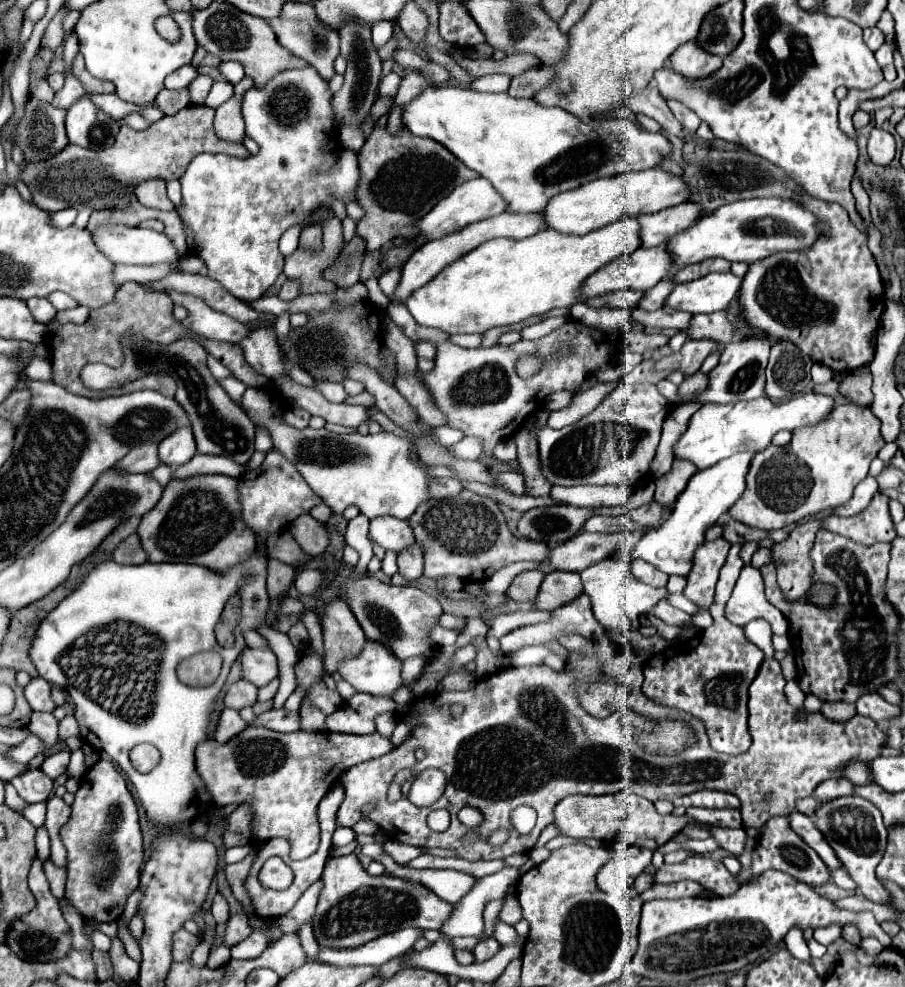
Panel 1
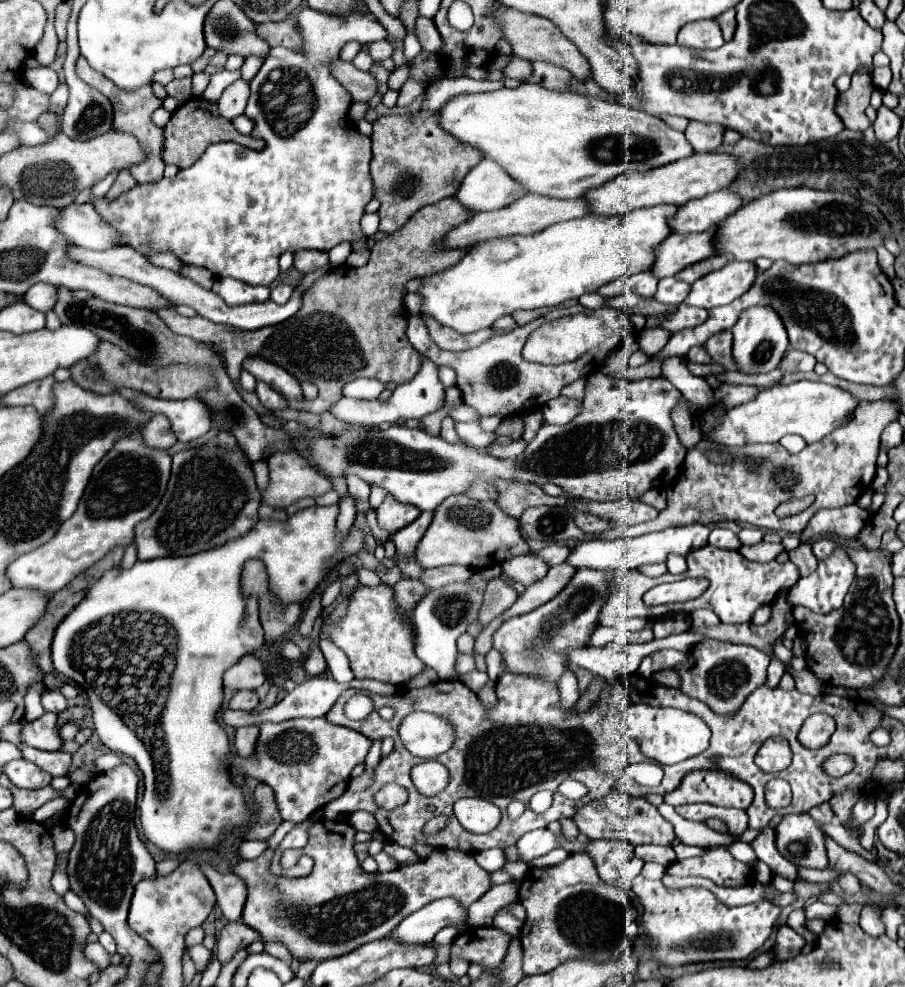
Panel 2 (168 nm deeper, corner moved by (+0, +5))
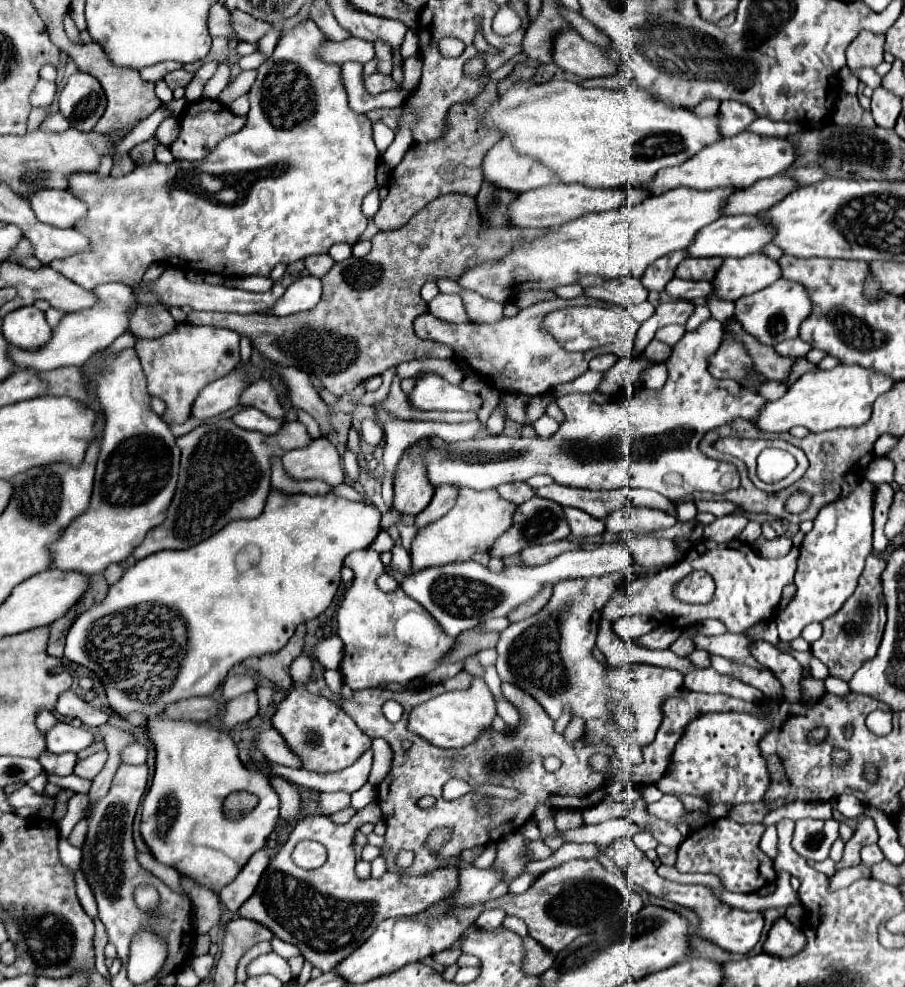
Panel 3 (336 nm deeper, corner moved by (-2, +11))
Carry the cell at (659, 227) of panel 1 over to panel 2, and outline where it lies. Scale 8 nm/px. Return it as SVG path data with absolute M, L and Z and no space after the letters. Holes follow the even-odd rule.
M728 190L708 194L704 198L684 204L676 212L672 228L678 234L712 230L722 220L726 220L730 214L734 214L742 204L744 204L744 198L738 194L732 194Z

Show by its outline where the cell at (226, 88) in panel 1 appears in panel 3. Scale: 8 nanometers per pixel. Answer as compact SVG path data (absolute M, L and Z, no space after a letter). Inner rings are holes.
M254 52L254 54L250 54L250 56L244 56L244 58L240 58L240 68L242 70L256 70L260 64L264 62L264 56L260 54L260 52Z

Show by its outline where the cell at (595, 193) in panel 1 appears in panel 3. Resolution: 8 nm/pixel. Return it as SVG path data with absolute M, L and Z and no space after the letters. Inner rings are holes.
M742 132L732 138L722 138L706 148L702 148L696 156L682 162L680 166L662 168L654 180L648 180L648 184L640 186L650 196L660 196L662 192L668 192L670 188L688 186L698 188L706 184L722 184L722 186L706 186L706 188L748 188L756 180L770 178L786 170L794 162L794 148L784 138L762 138L752 132Z

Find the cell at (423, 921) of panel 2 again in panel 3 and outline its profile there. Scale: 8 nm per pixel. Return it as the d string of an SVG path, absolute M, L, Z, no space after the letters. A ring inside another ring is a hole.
M466 866L458 870L458 890L452 896L456 906L486 904L508 892L508 884L500 882L500 874L492 870L480 870L476 866Z

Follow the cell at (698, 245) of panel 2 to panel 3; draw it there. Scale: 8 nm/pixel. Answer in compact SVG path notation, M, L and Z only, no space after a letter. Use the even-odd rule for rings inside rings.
M722 216L718 220L714 220L712 224L704 226L698 236L694 238L694 244L690 244L690 248L686 248L688 256L692 258L704 258L704 256L746 256L746 254L754 254L760 252L768 242L770 242L770 228L766 228L762 224L762 220L758 216Z

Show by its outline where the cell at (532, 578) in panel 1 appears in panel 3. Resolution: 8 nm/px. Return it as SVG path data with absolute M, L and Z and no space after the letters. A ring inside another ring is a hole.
M558 540L558 542L550 542L550 544L534 544L528 546L520 552L520 560L526 566L540 566L550 562L554 556L568 552L568 550L576 550L578 544L570 542L570 540Z

